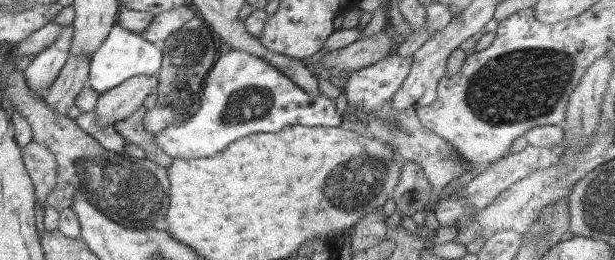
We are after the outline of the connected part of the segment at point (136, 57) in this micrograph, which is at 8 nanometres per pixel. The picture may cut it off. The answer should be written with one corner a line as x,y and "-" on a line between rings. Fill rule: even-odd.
121,25
112,26
105,42
91,55
89,86
98,93
104,93
123,84
134,77
151,77
158,74
162,65
163,51
161,45
151,44
140,34
129,32

